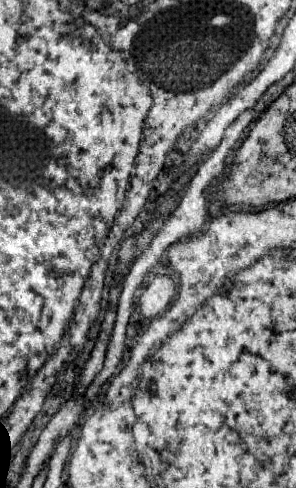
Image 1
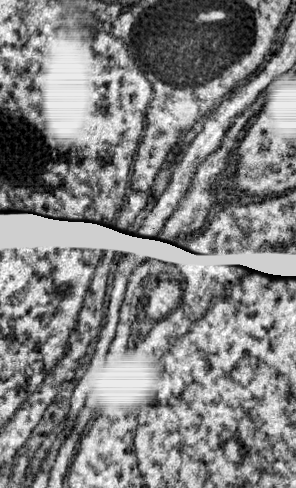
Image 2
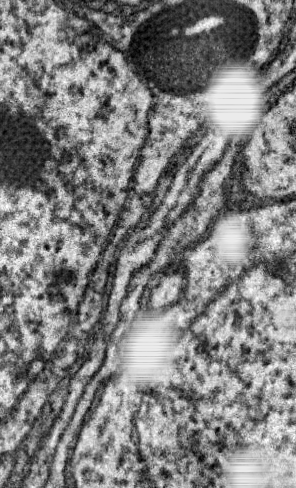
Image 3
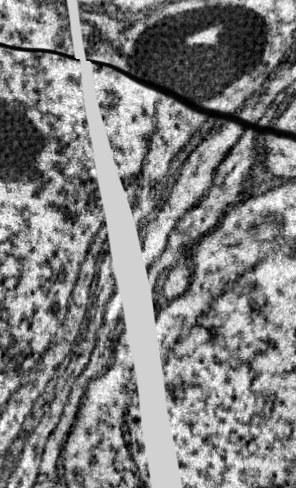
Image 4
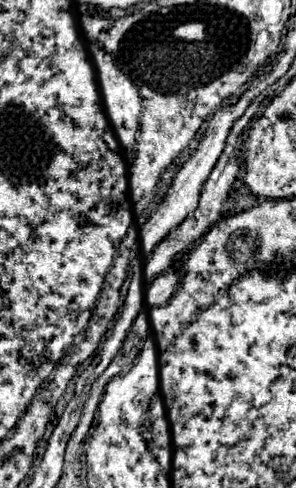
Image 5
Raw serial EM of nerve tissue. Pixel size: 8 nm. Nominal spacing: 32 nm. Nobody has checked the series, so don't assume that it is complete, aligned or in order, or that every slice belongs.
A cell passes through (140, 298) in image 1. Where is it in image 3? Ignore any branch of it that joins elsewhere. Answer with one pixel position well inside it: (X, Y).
(168, 292)

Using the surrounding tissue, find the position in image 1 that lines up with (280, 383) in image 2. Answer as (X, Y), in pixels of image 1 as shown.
(279, 380)

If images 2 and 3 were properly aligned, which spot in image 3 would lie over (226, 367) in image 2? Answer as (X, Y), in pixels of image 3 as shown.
(225, 362)

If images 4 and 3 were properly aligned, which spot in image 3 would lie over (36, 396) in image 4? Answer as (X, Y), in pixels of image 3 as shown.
(47, 397)

